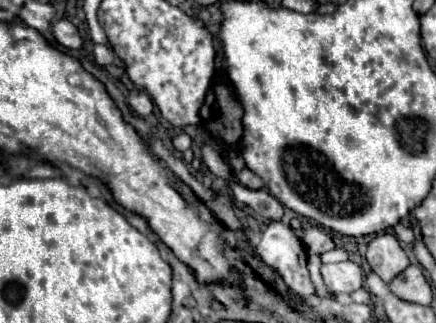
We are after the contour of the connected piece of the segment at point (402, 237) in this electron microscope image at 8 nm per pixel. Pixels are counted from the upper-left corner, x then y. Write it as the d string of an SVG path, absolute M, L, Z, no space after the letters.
M399 223L393 228L393 230L395 236L397 239L399 239L400 242L407 244L409 247L412 247L415 237L411 228L406 228Z

